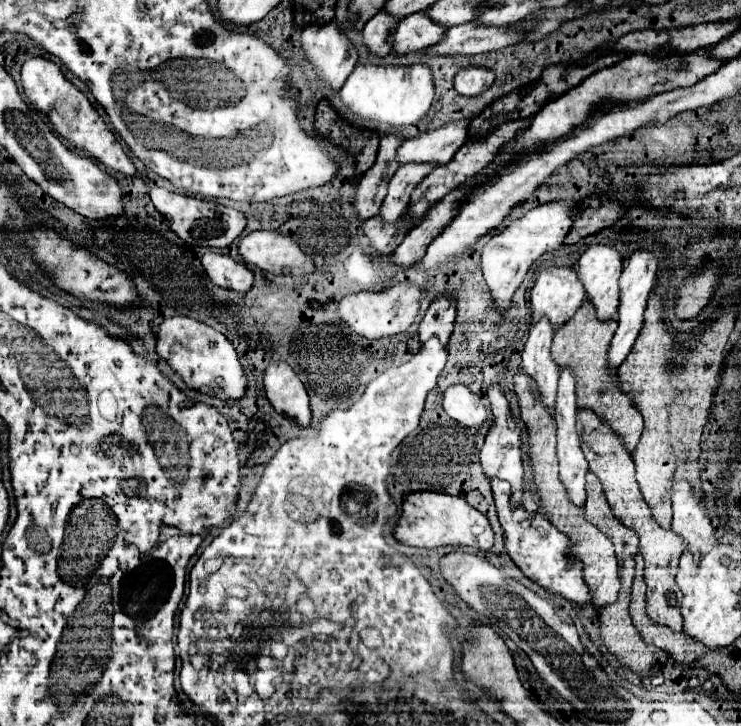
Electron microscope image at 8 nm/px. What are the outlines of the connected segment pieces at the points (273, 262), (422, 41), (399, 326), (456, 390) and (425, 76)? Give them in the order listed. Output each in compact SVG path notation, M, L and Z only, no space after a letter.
M275 231L247 233L237 251L245 263L255 265L261 271L291 275L307 275L315 271L313 261L301 253L299 245Z
M415 13L399 21L393 33L393 55L407 55L421 51L439 41L445 27L433 23L425 13Z
M399 283L385 291L373 293L373 291L361 291L355 295L347 295L339 301L339 317L361 337L365 339L383 339L397 333L403 333L413 323L417 309L419 309L421 291L413 283Z
M451 385L443 393L445 413L465 427L479 429L487 419L487 409L479 395L471 393L465 385Z
M417 63L413 67L379 67L379 65L355 65L351 77L341 89L341 103L351 109L355 117L387 123L391 127L417 125L429 111L433 101L433 81L427 65Z

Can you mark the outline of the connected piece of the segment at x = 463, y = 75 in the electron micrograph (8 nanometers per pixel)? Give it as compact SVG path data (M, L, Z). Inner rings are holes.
M461 69L455 75L455 91L463 97L477 97L493 85L495 73L489 69Z

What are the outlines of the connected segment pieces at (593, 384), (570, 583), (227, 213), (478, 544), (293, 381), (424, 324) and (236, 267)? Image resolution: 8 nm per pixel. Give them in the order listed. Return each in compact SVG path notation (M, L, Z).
M585 299L583 305L577 309L577 313L571 317L571 321L567 321L565 325L561 325L555 331L551 353L553 353L555 361L559 363L559 367L573 369L573 375L577 381L577 405L589 407L599 417L607 419L607 423L623 437L627 451L633 453L633 449L639 443L641 431L643 431L643 419L641 419L641 413L637 411L635 403L629 399L631 395L621 389L617 371L611 373L611 369L607 369L607 349L611 347L611 337L615 335L615 325L617 325L615 319L599 321L595 317L595 307L591 305L591 301Z
M495 477L495 479L491 479L491 487L493 487L495 505L497 505L497 515L499 515L503 531L505 531L505 539L507 539L505 549L511 555L511 559L517 563L517 567L531 581L539 583L543 589L547 589L555 595L561 595L575 605L589 605L591 589L583 581L583 563L571 555L571 547L573 547L571 539L565 533L561 533L559 529L555 529L551 519L547 515L541 515L541 511L529 513L523 509L521 503L517 507L513 507L511 499L509 499L511 491L509 491L507 481L499 481Z
M153 187L149 191L149 197L151 197L151 203L155 205L155 209L163 217L167 217L175 235L181 237L191 247L217 247L217 249L229 247L233 243L233 239L239 237L241 231L245 229L243 213L233 207L225 207L225 205L219 205L213 201L203 201L203 199L171 193L163 187Z
M419 491L405 495L403 515L395 527L395 539L403 545L423 549L461 545L461 547L475 547L479 551L491 551L495 543L495 533L491 529L489 519L475 507L463 503L459 497L433 491Z
M273 361L265 369L265 393L277 413L293 417L301 425L309 425L311 409L305 385L297 377L291 365L285 361Z
M443 295L431 303L423 321L419 323L419 341L425 345L431 337L439 337L447 345L455 321L455 301L449 295Z
M209 251L201 257L201 263L209 279L223 289L245 293L253 285L253 273L243 263L233 261L229 255Z

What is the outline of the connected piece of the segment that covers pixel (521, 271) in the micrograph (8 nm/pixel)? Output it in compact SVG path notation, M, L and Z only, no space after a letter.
M575 199L543 203L535 209L531 209L529 213L525 213L521 219L513 221L503 233L497 233L495 237L491 237L487 241L483 255L481 255L481 269L483 269L485 281L491 289L491 295L495 299L497 309L503 311L511 305L511 297L513 297L515 289L521 285L525 273L529 271L529 267L535 259L539 259L543 253L555 251L563 245L565 235L571 229L571 221L575 219L575 217L571 217L571 213L575 213L575 209L579 209L579 201L575 201Z

